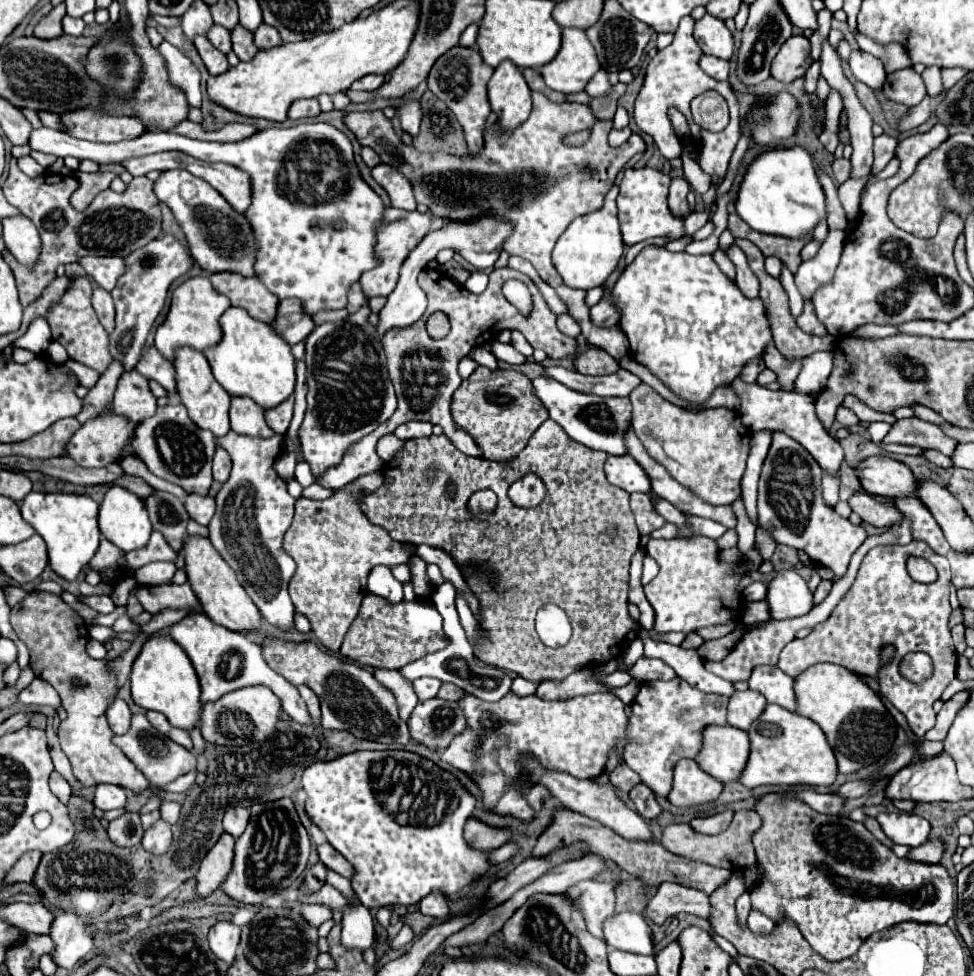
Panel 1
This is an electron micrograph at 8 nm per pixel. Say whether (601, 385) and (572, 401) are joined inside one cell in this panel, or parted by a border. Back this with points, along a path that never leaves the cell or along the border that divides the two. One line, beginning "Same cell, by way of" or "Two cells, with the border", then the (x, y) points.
Two cells, with the border (545, 375), (580, 393), (595, 394), (602, 398), (629, 397)

